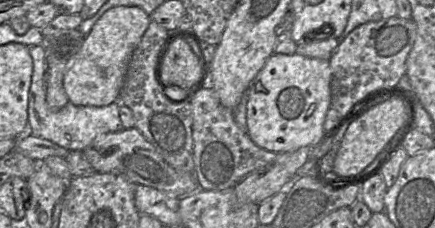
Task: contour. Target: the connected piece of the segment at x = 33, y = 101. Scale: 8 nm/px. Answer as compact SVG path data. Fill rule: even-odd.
M41 45L29 47L33 61L33 72L28 95L28 131L32 135L49 140L68 151L83 151L96 137L119 132L123 125L119 117L119 102L107 106L76 106L68 102L59 110L49 108L46 101L46 59Z

